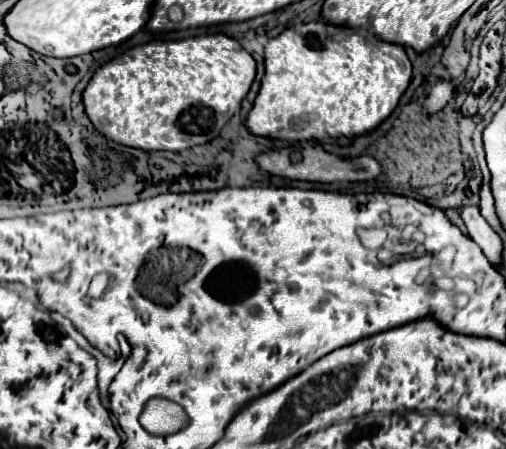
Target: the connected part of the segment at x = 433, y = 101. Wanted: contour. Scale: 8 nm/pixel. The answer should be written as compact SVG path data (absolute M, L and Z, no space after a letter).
M439 79L437 85L431 89L427 101L425 101L425 109L427 109L429 113L437 113L437 111L441 111L441 109L449 103L449 99L453 97L453 91L455 91L455 87L453 87L451 81L443 81L443 79Z

